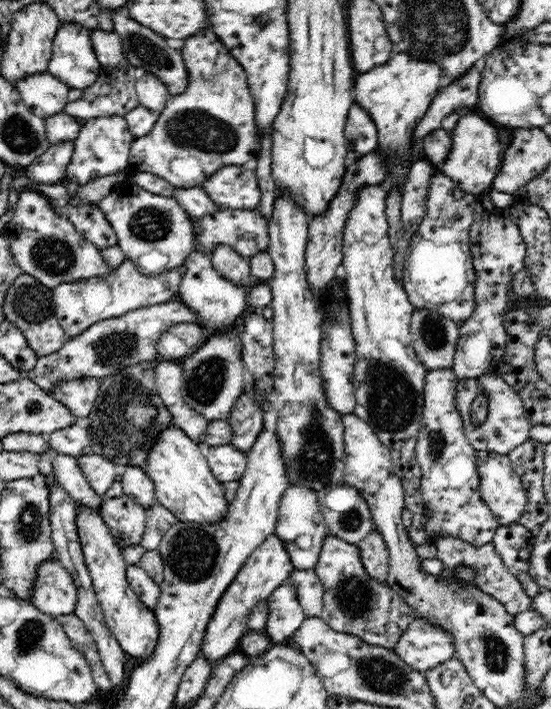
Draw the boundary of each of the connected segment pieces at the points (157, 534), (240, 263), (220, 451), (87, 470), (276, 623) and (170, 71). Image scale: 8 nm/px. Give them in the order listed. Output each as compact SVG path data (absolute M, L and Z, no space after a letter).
M157 501L150 508L146 508L145 513L147 516L145 531L139 545L143 546L147 551L157 550L164 533L172 525L176 524L179 519Z
M218 244L210 254L214 268L218 269L222 276L228 277L238 285L244 285L246 289L258 283L251 275L250 260L235 252L230 246Z
M232 444L204 448L213 475L223 484L238 482L247 465L247 454Z
M94 454L80 456L77 462L90 486L104 498L104 493L116 480L115 465L106 458Z
M286 580L279 584L267 598L267 603L269 614L263 632L270 637L273 644L284 643L306 619L306 613L298 602L294 583Z
M125 6L110 13L115 31L122 37L122 47L124 47L124 55L128 59L128 64L156 75L168 87L171 95L182 94L188 86L189 78L188 69L181 53L168 47L164 36L132 19Z

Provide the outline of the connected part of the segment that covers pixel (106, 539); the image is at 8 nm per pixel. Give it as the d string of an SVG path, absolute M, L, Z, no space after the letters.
M77 505L77 529L84 560L93 580L96 598L110 632L128 657L136 658L139 661L150 658L151 652L154 652L155 644L158 642L158 621L154 611L144 606L129 585L126 574L127 564L122 549L118 546L114 536L110 534L110 529L100 512L94 511L86 505Z

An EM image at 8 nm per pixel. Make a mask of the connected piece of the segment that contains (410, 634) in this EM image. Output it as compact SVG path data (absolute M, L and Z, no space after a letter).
M416 617L400 636L400 640L394 648L394 652L402 661L406 662L413 670L424 674L440 664L445 664L446 660L452 659L454 650L452 635L446 629L432 625L426 617Z

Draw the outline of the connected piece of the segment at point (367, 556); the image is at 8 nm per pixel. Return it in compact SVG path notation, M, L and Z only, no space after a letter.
M372 530L359 542L358 547L368 576L378 582L384 582L389 572L389 552L382 535Z

